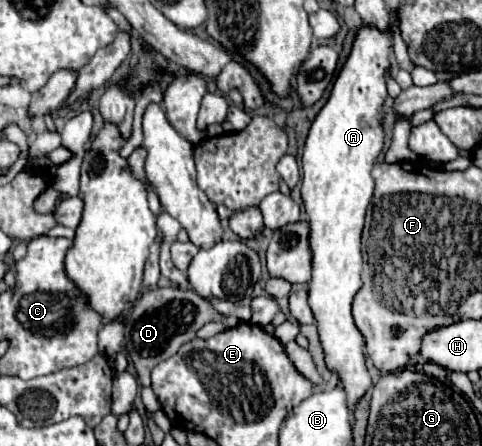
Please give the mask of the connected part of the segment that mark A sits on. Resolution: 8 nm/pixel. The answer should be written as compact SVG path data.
M364 24L354 40L354 46L346 64L342 66L334 82L334 88L326 106L320 110L320 114L312 122L310 134L304 144L304 154L302 154L302 202L308 214L308 222L310 222L310 252L314 258L312 278L308 284L308 302L314 312L326 368L338 374L340 386L346 390L346 396L348 396L350 412L354 412L358 400L372 386L372 378L366 368L366 344L352 318L352 300L354 300L354 294L362 288L362 280L360 280L362 242L360 238L362 238L366 208L370 206L372 192L374 192L374 180L370 172L378 154L384 148L384 130L380 126L378 110L384 104L384 98L388 96L386 74L390 72L390 66L392 66L392 30L380 32L376 26Z

